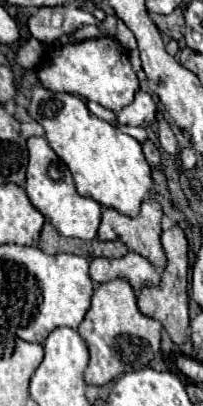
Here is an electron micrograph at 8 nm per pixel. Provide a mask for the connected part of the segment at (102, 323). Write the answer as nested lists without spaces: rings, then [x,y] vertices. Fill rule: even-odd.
[[[112,279],[94,289],[92,305],[78,327],[78,333],[86,341],[89,350],[89,364],[84,379],[86,383],[104,385],[120,373],[146,367],[160,351],[162,325],[140,313],[136,295],[126,279]]]

